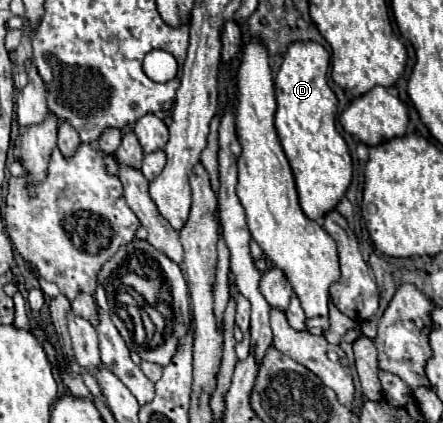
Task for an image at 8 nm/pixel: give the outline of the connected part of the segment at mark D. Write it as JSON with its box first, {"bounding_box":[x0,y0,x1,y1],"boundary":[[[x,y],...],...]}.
{"bounding_box":[275,42,353,220],"boundary":[[[295,42],[287,48],[283,64],[275,76],[275,128],[295,176],[299,204],[311,220],[321,220],[329,214],[339,204],[353,178],[353,162],[347,142],[337,132],[335,124],[337,96],[327,84],[327,70],[329,54],[321,44]]]}

